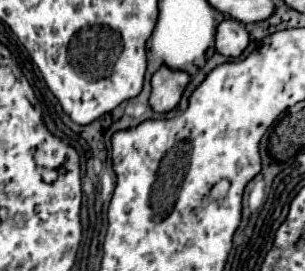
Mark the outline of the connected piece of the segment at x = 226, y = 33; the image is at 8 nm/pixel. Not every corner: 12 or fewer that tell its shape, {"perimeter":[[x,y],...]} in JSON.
{"perimeter":[[238,20],[216,28],[216,50],[238,58],[246,50],[248,32]]}

